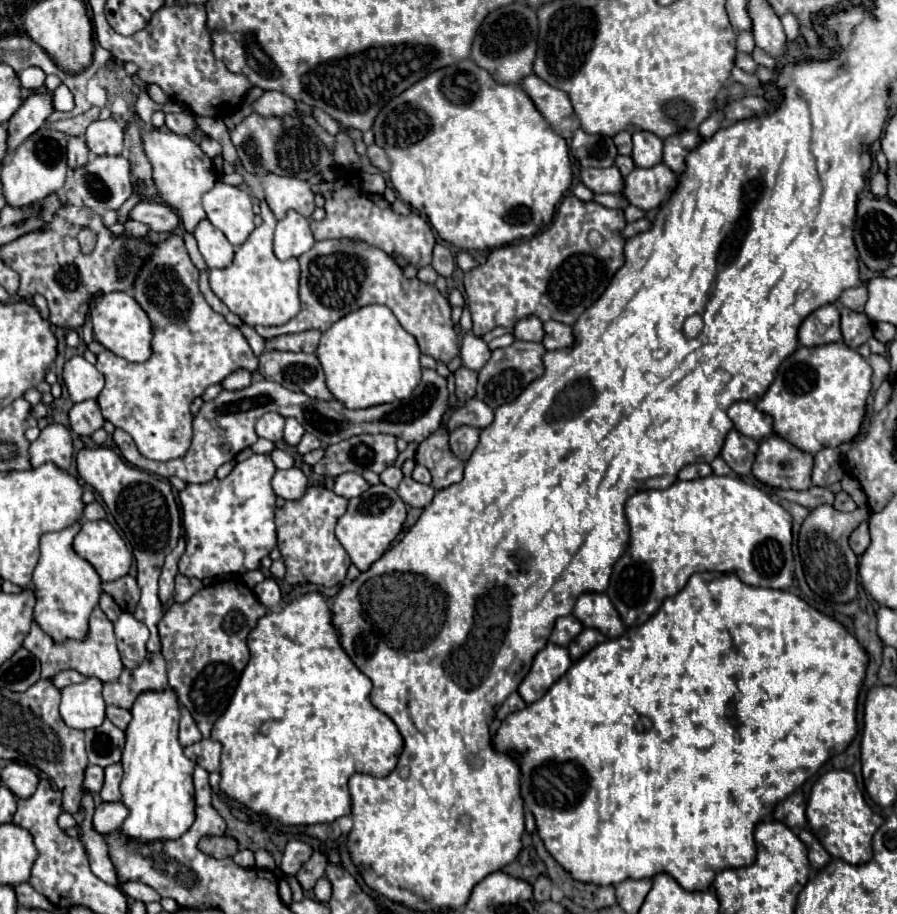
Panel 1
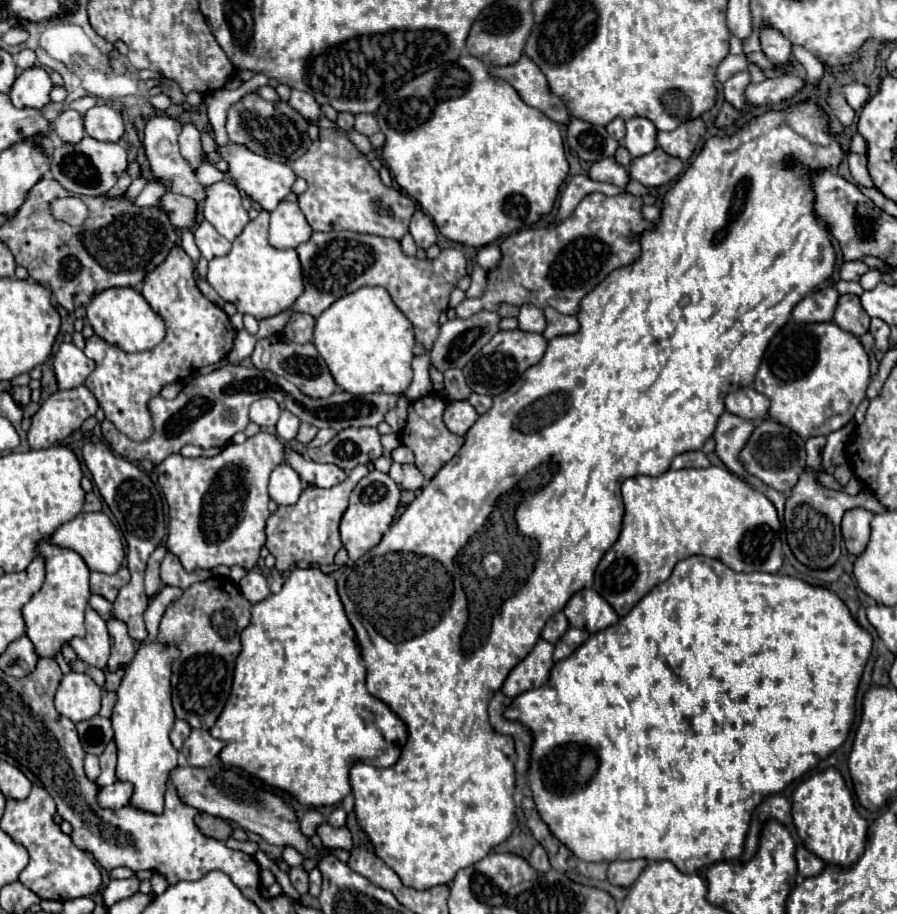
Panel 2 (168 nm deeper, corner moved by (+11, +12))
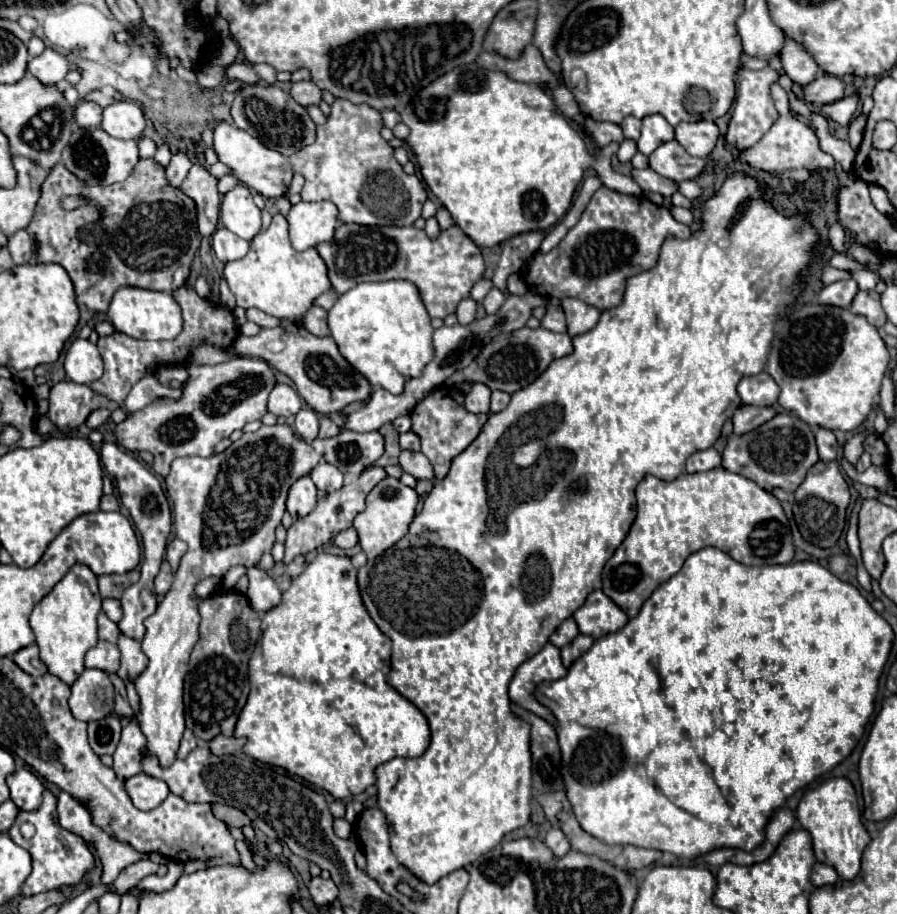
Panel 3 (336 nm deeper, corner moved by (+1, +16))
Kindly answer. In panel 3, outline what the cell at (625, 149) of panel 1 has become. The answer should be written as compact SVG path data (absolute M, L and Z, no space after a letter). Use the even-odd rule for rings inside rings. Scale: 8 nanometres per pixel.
M627 116L621 124L621 130L623 130L623 134L625 134L625 138L631 138L631 140L637 140L639 138L639 130L641 130L641 122L637 120L637 118L633 118L633 116Z

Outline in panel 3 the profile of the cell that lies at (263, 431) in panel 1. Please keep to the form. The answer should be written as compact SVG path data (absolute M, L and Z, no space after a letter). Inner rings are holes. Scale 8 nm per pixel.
M277 384L273 388L273 392L269 394L269 402L267 402L267 410L271 414L275 414L279 420L291 418L301 410L301 400L297 396L297 392L287 386L287 384Z

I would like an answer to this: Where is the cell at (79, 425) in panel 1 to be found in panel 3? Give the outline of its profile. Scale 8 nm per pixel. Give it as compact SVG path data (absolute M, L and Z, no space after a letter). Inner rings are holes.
M63 380L51 388L47 418L61 432L71 432L79 428L87 420L87 416L97 408L115 410L117 404L113 404L113 400L109 400L107 396L93 392L87 384Z

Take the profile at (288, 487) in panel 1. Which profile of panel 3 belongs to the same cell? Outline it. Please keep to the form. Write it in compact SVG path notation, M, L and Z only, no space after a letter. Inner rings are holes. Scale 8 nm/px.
M301 476L293 488L289 488L289 496L287 496L287 512L293 518L301 518L307 516L317 504L317 488L311 480L311 476Z

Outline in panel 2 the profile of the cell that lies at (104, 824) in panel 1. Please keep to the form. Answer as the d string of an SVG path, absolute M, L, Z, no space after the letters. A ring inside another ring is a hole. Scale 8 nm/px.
M115 782L111 786L105 786L101 788L99 792L99 804L103 808L123 808L123 806L129 806L131 802L131 796L133 796L133 784L131 782Z

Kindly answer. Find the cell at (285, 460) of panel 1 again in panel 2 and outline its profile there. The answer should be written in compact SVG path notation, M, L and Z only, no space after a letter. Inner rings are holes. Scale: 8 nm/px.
M287 448L287 462L301 476L301 480L307 482L309 486L333 488L347 478L347 474L341 468L335 468L335 464L321 464L321 462L305 460L301 454L289 448Z

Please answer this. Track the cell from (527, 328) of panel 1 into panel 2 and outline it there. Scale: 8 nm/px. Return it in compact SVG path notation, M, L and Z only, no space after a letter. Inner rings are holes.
M523 304L517 318L519 318L519 328L525 332L543 332L547 326L543 310L533 304Z

